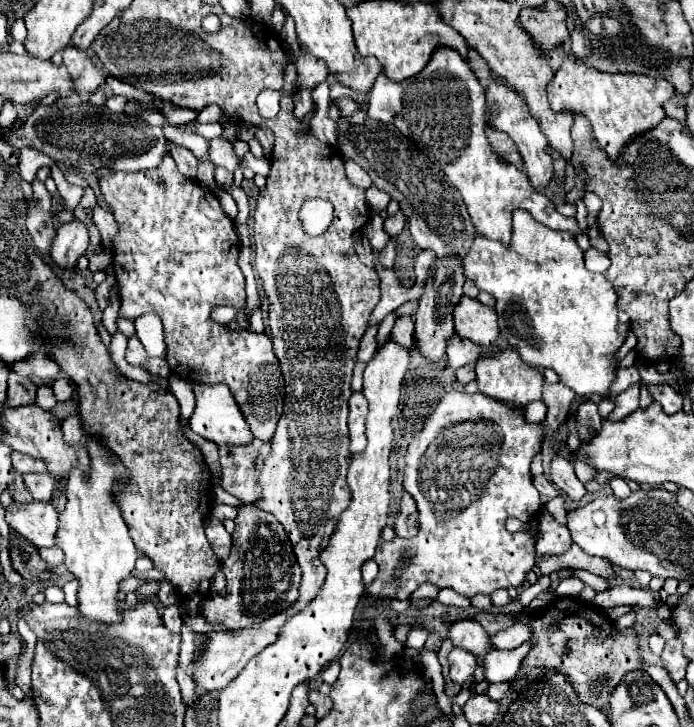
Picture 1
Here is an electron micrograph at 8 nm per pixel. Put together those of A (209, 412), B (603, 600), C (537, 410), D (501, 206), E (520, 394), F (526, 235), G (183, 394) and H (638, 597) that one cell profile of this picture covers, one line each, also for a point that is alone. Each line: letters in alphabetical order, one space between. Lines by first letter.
A
B H
C
D
E
F
G

